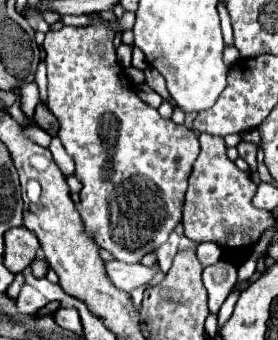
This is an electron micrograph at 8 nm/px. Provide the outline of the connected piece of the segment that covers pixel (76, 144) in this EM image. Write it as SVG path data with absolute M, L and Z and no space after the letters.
M105 25L63 27L59 31L49 31L45 35L43 49L47 53L45 63L47 63L47 79L49 79L49 101L47 101L47 107L59 119L59 125L61 125L59 139L61 139L63 147L67 149L67 153L73 157L75 169L77 169L77 179L83 183L81 201L77 203L77 211L79 211L79 215L81 215L81 219L85 223L85 229L97 241L97 245L103 247L103 249L107 249L117 261L123 261L123 263L139 263L139 259L143 255L151 253L161 243L165 243L167 237L169 237L169 233L181 223L181 207L183 207L183 199L185 199L185 191L187 191L187 179L189 179L191 169L193 169L193 163L195 163L195 159L199 155L199 139L195 137L195 133L191 129L187 129L185 125L175 125L171 119L163 119L157 109L145 105L137 97L135 87L127 81L121 65L115 59L113 39L115 39L115 33L109 31Z

